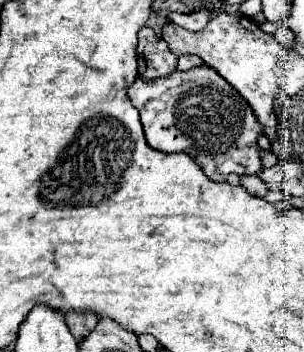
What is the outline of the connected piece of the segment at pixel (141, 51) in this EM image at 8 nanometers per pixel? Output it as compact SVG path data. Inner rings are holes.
M142 27L138 43L138 75L142 79L158 79L176 71L176 63L178 57L170 53L162 37L150 27Z

